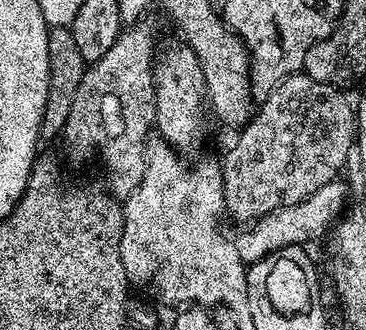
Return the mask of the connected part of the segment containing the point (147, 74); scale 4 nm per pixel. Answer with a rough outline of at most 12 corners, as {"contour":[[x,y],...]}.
{"contour":[[148,21],[86,65],[63,135],[108,193],[143,180],[157,120]]}

